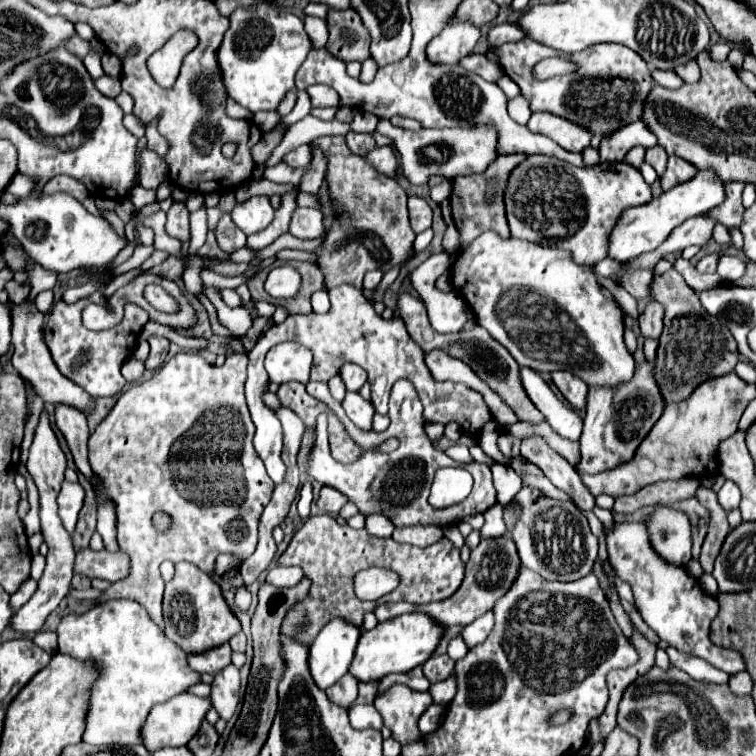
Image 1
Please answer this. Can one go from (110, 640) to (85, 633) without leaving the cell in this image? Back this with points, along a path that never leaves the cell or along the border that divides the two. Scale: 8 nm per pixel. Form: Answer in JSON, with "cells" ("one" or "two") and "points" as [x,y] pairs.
{"cells":"one","points":[[97,636]]}

